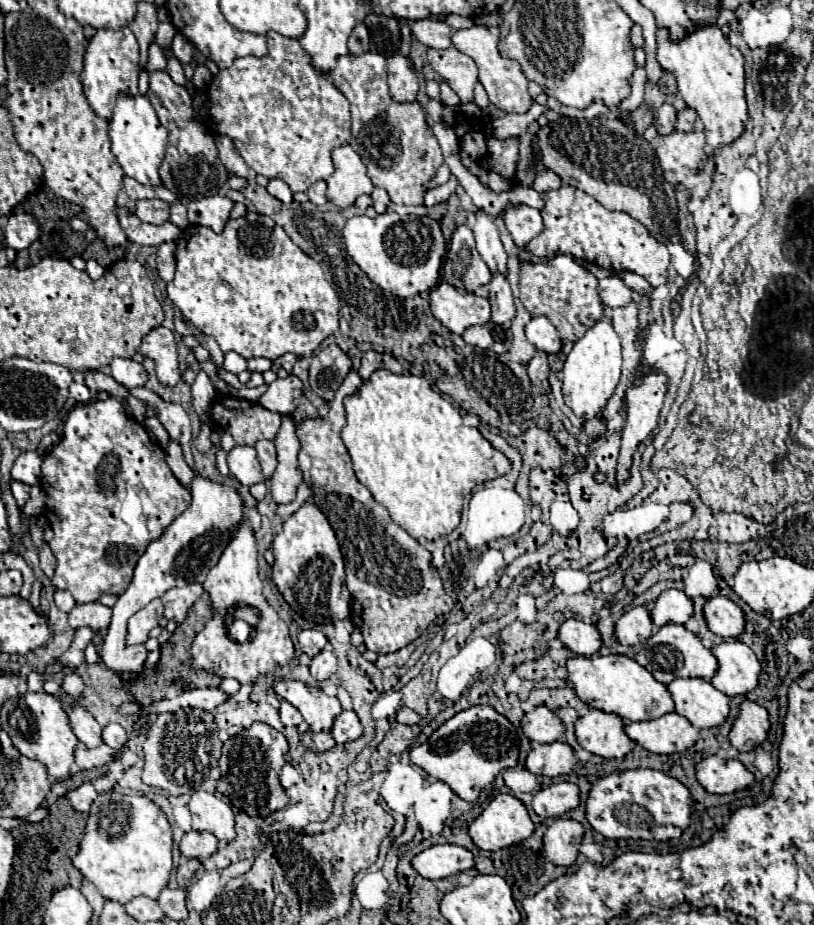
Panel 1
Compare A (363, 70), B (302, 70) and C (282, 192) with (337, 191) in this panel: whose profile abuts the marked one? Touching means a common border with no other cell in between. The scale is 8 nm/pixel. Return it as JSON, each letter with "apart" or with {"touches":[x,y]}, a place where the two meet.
{"A":{"touches":[363,162]},"B":{"touches":[332,160]},"C":"apart"}

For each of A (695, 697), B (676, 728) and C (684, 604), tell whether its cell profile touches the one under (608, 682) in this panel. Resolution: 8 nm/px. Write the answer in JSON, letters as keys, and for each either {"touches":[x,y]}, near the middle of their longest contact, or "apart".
{"A":{"touches":[671,696]},"B":{"touches":[649,719]},"C":"apart"}

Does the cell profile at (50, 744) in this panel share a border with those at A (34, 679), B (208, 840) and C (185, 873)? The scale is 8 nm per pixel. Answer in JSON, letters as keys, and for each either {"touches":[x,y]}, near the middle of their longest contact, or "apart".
{"A":{"touches":[35,691]},"B":"apart","C":"apart"}

